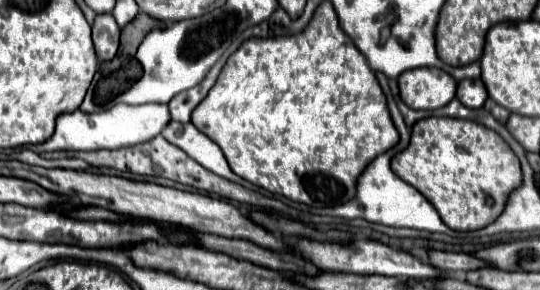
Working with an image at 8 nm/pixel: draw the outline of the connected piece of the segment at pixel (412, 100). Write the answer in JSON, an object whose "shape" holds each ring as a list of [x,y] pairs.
{"shape":[[[418,67],[398,77],[398,89],[410,109],[432,111],[454,99],[456,81],[442,69]]]}

